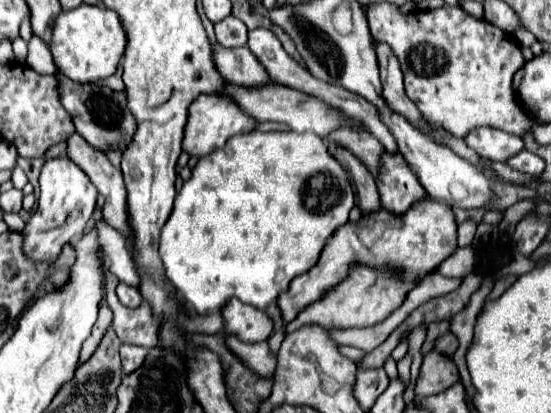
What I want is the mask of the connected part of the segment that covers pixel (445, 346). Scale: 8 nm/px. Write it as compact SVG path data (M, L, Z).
M447 332L445 336L439 338L439 342L435 342L435 348L433 348L433 350L441 352L441 354L445 354L445 356L451 356L451 354L455 354L457 346L459 346L457 336L455 336L453 332Z

